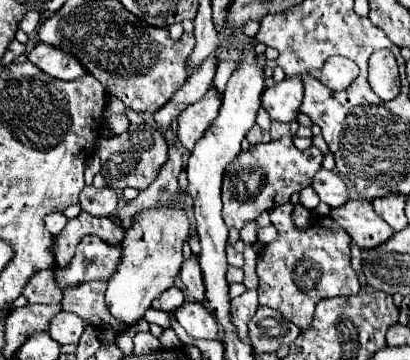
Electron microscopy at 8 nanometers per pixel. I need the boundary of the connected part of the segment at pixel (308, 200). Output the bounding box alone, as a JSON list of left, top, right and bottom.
[299,187,319,209]

